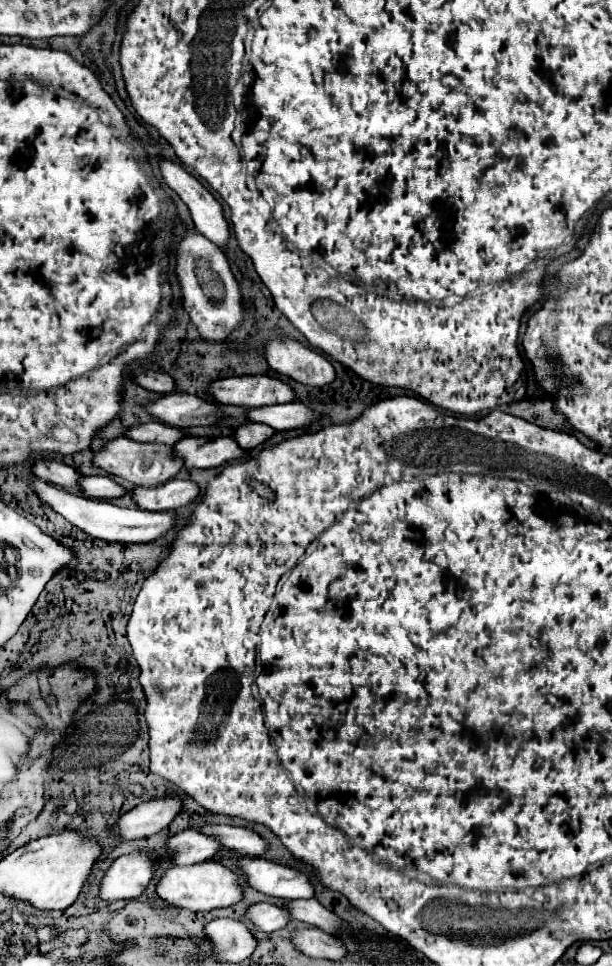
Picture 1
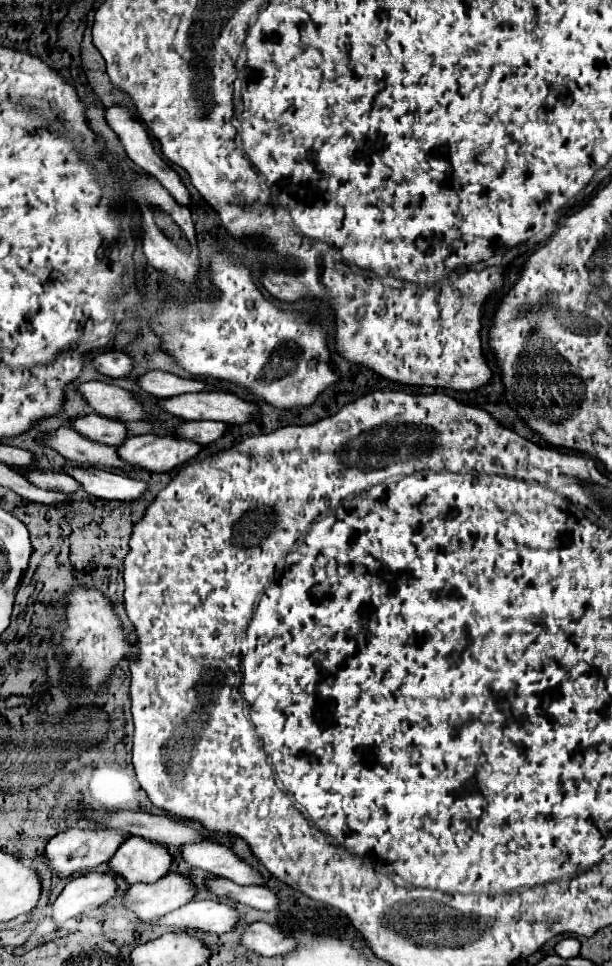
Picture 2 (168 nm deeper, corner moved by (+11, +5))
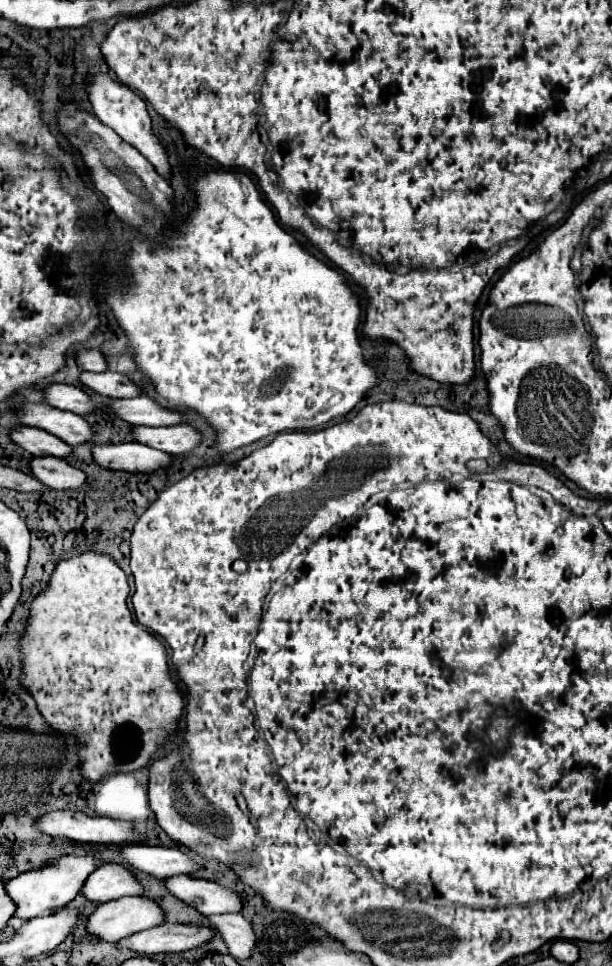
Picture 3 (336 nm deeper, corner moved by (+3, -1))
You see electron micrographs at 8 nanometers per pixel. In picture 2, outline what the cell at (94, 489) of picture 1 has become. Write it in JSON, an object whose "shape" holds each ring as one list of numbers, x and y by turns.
{"shape":[[34,470,34,472,28,472,26,476,38,488,46,488,46,490,56,490,56,492,72,494,72,492,76,492,80,488,78,480,74,480,66,472,38,472,38,470]]}

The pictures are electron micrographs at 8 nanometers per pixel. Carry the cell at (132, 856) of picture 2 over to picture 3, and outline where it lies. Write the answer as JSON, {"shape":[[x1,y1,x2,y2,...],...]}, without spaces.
{"shape":[[104,864,86,878,80,892,86,900,104,904,110,900,118,900,122,896,144,894,144,888,126,868,118,864]]}

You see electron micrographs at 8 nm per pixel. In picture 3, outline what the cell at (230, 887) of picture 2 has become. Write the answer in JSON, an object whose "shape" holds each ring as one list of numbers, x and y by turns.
{"shape":[[180,874,166,878,164,886,170,894,174,894,184,904,196,908,204,916,240,912,242,908,242,900,234,890,222,888,220,884,210,880,200,880]]}

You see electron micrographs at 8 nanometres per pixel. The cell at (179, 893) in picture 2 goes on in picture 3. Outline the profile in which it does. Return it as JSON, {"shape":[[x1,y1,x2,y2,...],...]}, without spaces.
{"shape":[[126,896,122,900,112,900,110,904,100,904,86,920,86,932,100,942,118,942,134,932,154,928,164,922,164,912,156,900,148,896]]}

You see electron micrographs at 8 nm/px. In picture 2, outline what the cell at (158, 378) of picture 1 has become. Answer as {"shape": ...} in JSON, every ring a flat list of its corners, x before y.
{"shape":[[110,350,110,352,98,354,94,358,94,368,100,374,106,374,110,378,128,378,134,368,134,360,126,352,120,352,120,350,112,352]]}

